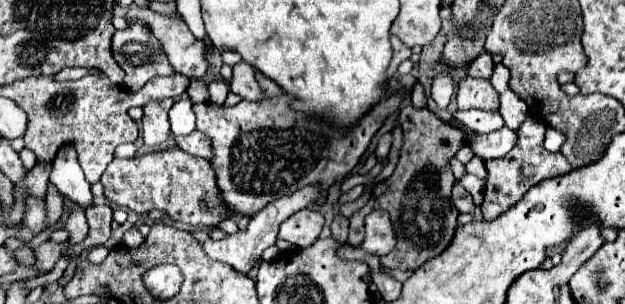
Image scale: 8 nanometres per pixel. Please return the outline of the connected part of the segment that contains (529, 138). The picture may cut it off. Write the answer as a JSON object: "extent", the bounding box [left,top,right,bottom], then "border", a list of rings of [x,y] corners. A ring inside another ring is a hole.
{"extent":[482,118,572,220],"border":[[[526,118],[518,130],[518,142],[510,150],[510,154],[504,158],[498,158],[498,160],[486,160],[488,182],[486,182],[486,190],[484,190],[484,202],[482,202],[484,220],[496,220],[538,182],[542,182],[546,178],[554,178],[554,176],[564,176],[572,170],[570,162],[562,156],[562,152],[552,154],[552,152],[544,150],[544,128],[546,126],[536,122],[534,118]]]}

